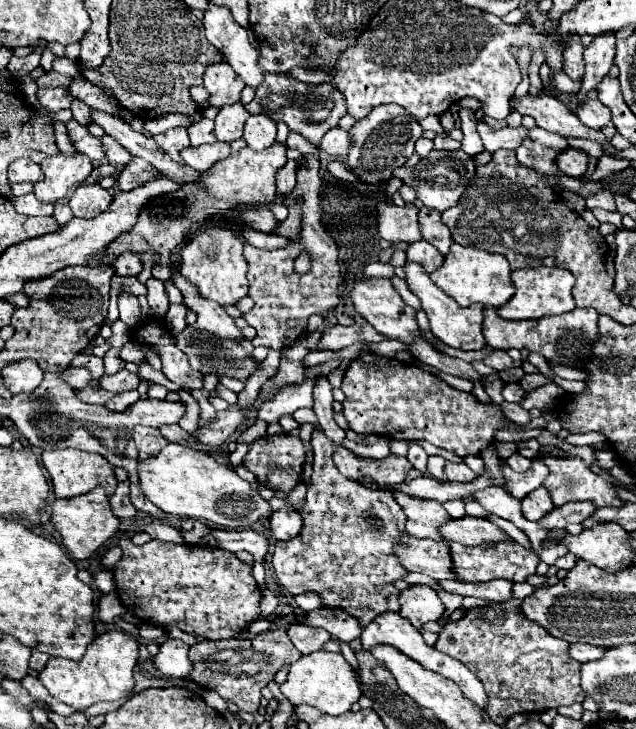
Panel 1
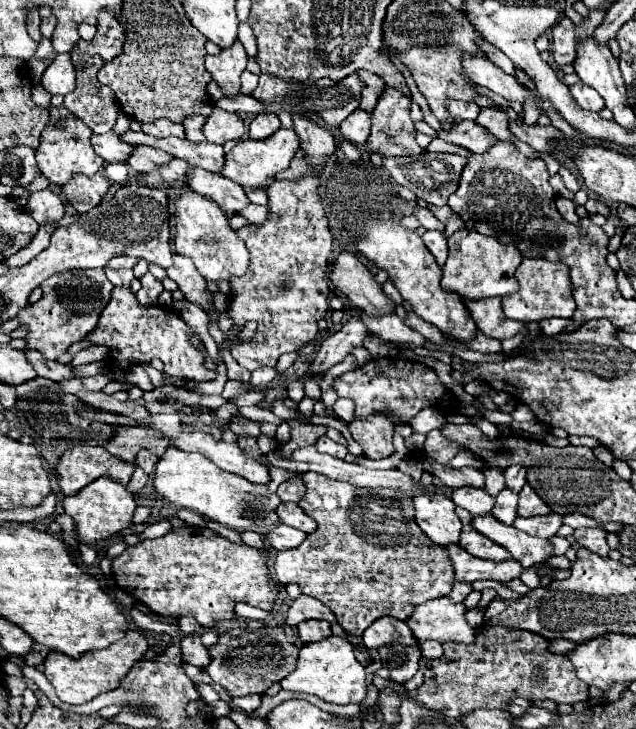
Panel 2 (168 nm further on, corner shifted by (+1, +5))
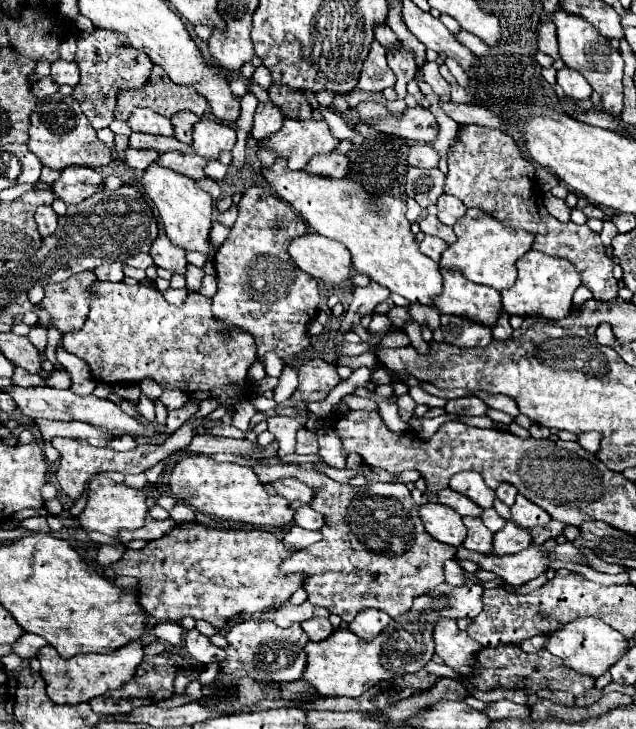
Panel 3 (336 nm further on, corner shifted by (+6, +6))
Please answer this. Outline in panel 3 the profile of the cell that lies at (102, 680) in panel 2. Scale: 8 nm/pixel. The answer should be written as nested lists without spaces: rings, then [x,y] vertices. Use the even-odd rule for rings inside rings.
[[[130,642],[128,646],[122,646],[120,650],[114,650],[110,654],[78,654],[70,660],[60,658],[52,646],[44,646],[38,652],[40,674],[46,682],[48,696],[56,704],[90,702],[92,698],[102,696],[108,690],[116,690],[124,686],[136,674],[136,668],[142,662],[142,658],[144,658],[144,652],[142,652],[140,642]]]

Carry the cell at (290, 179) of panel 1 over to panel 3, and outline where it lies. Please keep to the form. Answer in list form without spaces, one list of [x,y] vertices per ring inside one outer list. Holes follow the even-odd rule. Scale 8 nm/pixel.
[[[340,152],[318,154],[308,162],[308,166],[304,170],[310,174],[318,174],[318,176],[326,174],[330,178],[342,178],[350,172],[350,158]]]

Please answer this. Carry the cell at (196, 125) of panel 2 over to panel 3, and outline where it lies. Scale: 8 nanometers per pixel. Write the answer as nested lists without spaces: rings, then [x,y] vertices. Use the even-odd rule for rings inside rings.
[[[180,112],[180,114],[174,114],[170,118],[172,126],[174,126],[174,138],[184,142],[184,144],[190,144],[192,142],[192,126],[198,122],[200,118],[192,112]]]

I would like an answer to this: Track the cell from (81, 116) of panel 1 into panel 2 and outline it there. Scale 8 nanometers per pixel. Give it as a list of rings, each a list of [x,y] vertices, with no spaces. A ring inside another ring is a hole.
[[[99,11],[97,17],[97,35],[93,37],[93,41],[79,41],[73,51],[71,51],[71,61],[75,65],[75,73],[77,73],[77,87],[73,93],[65,95],[65,107],[77,115],[77,119],[85,121],[87,127],[91,127],[93,133],[107,133],[113,129],[119,107],[115,105],[115,95],[111,89],[103,87],[97,81],[97,71],[111,61],[113,57],[117,57],[121,53],[121,45],[123,45],[123,27],[119,25],[119,21],[115,19],[115,15],[111,11]]]

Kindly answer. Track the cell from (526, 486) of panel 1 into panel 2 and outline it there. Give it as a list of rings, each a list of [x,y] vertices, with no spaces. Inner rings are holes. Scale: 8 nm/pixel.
[[[509,487],[501,489],[501,493],[497,493],[497,503],[491,511],[491,515],[495,519],[501,519],[503,523],[513,523],[515,517],[517,517],[517,501],[519,501],[519,495],[515,491],[511,491]]]

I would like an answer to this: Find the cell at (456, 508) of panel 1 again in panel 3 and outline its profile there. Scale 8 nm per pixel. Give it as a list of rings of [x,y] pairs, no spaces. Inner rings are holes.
[[[462,518],[462,520],[468,528],[468,536],[462,546],[480,554],[488,554],[492,550],[492,532],[482,524],[480,518]]]

